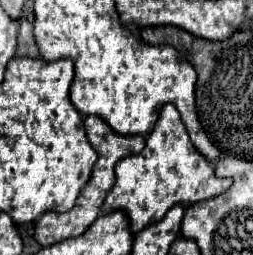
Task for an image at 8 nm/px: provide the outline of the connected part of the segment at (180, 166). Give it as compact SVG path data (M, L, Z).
M166 104L154 130L146 136L144 152L128 156L116 164L116 184L104 198L104 214L124 208L124 212L132 216L132 232L140 232L148 224L162 220L174 204L190 206L220 196L220 192L226 192L230 184L232 180L214 176L212 164L192 146L178 110L172 104Z

